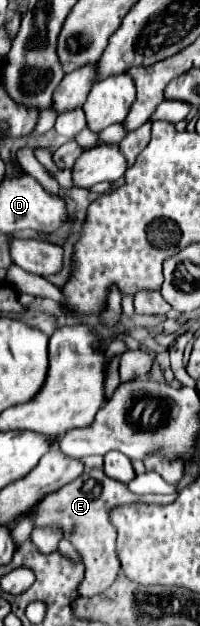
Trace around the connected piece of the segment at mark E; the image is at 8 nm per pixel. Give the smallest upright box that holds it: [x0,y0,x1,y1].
[35,469,177,597]

